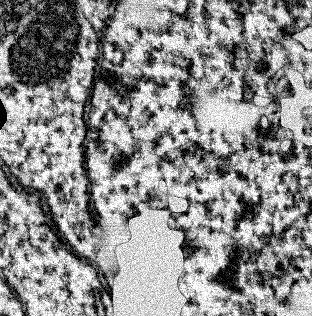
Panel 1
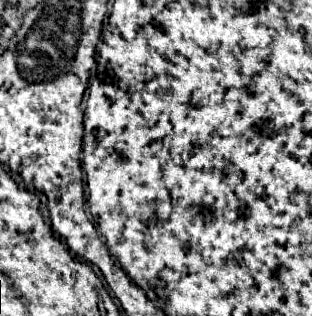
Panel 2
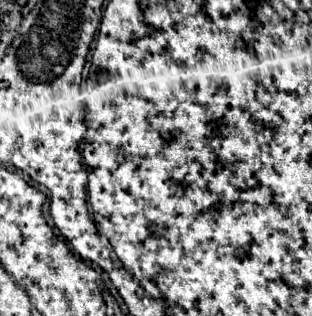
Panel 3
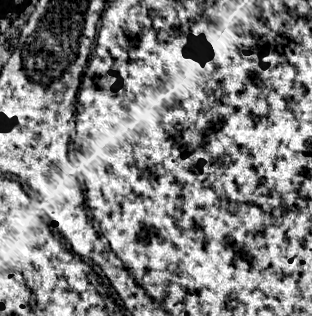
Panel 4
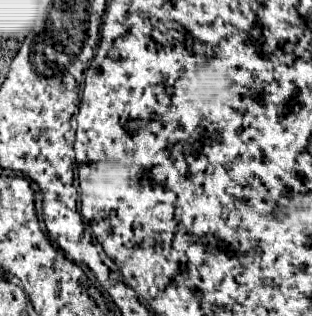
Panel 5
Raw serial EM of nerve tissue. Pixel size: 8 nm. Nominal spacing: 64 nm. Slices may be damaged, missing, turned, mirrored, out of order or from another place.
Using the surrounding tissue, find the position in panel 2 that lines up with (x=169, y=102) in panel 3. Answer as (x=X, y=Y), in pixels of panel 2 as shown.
(x=165, y=103)

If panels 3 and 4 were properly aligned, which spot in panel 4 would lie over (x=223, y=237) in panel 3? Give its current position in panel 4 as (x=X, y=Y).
(x=223, y=233)

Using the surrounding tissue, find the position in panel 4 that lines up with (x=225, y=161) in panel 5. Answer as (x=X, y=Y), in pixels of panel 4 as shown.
(x=229, y=156)

